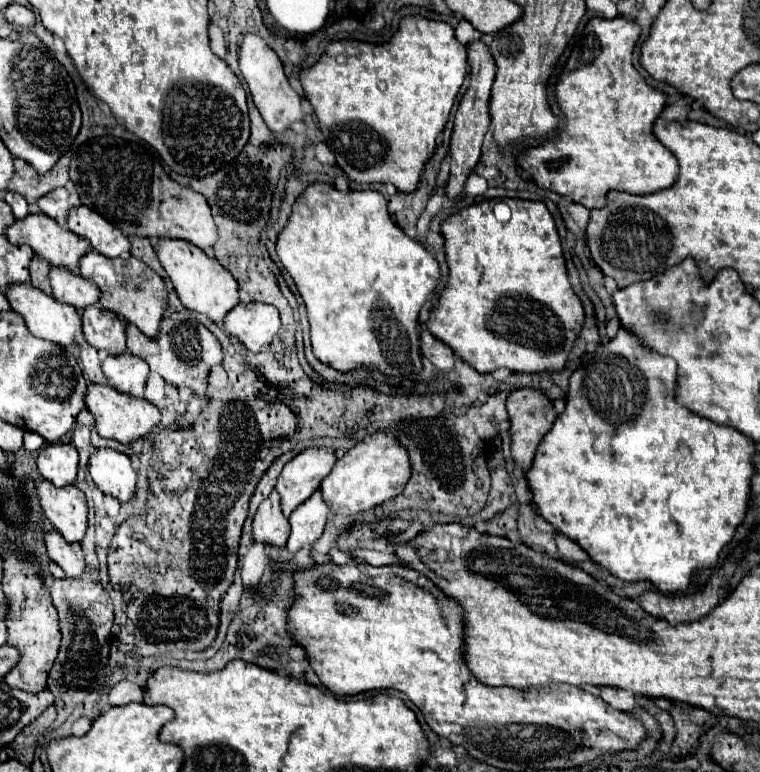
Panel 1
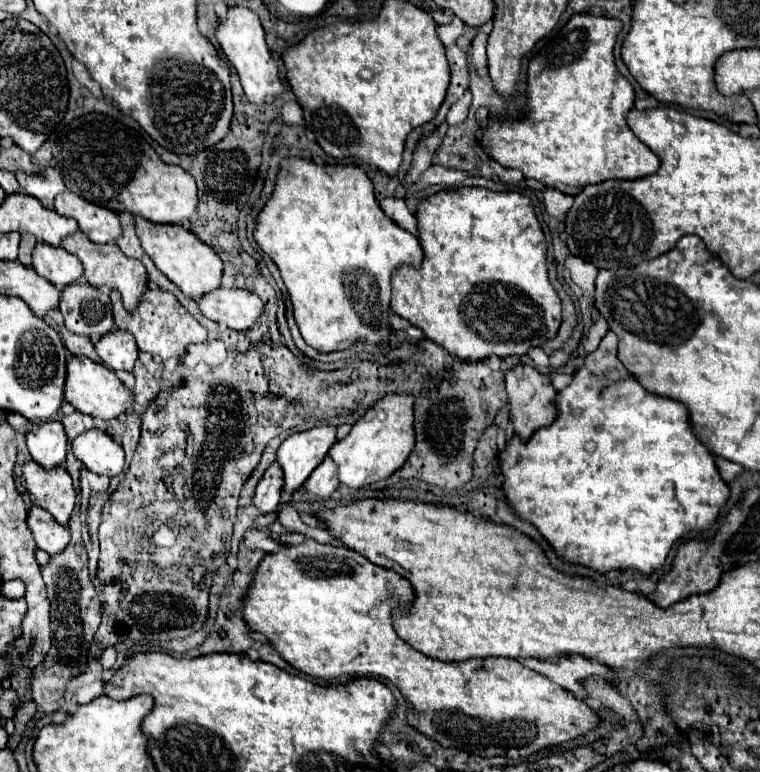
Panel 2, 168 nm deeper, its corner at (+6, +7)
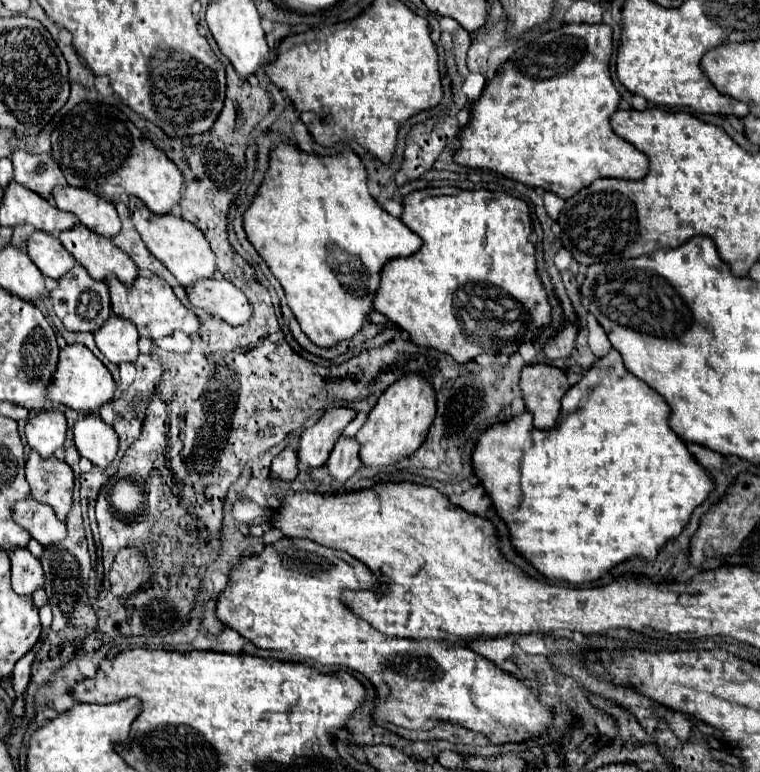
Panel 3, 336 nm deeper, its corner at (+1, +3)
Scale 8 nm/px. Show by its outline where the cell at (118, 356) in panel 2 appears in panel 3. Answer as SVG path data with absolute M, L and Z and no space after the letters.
M111 315L111 319L107 319L107 323L103 323L103 327L95 333L99 351L115 365L123 361L133 363L137 359L137 339L139 333L135 325L129 319L119 319L117 315Z

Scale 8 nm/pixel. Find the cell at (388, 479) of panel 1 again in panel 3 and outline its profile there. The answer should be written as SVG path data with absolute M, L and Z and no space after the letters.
M405 373L379 397L365 425L357 433L363 465L385 467L415 453L427 437L429 425L435 419L435 411L435 389L431 387L431 381L419 373Z

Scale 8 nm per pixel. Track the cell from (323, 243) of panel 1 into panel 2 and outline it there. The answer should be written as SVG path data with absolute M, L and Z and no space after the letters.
M286 159L280 163L276 189L258 215L254 239L280 269L304 341L322 353L338 351L342 345L354 341L386 341L392 331L392 273L402 265L418 269L424 259L418 239L384 215L374 197L372 181L362 167L316 165L304 159Z

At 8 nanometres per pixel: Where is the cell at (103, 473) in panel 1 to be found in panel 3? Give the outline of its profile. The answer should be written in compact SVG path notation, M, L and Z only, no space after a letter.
M95 413L77 419L73 425L73 441L79 455L87 457L97 467L109 467L119 447L115 429Z

